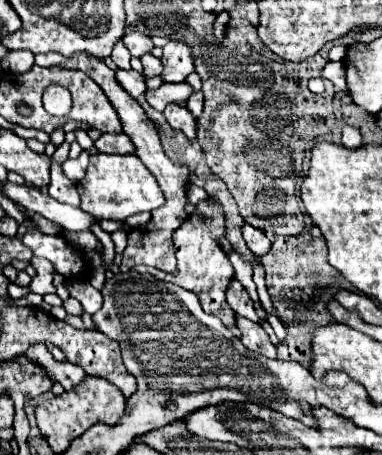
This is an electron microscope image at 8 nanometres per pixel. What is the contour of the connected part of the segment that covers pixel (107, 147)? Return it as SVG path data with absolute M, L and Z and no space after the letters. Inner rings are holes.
M112 133L112 135L102 135L94 147L98 153L118 153L118 155L132 155L134 145L124 133Z

